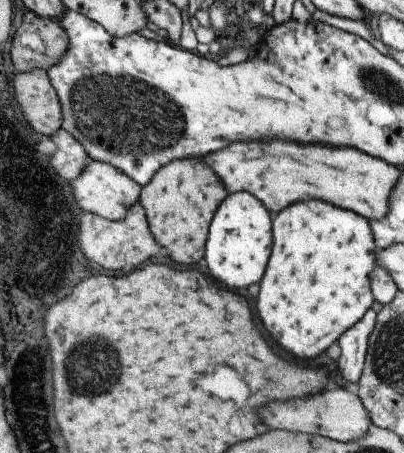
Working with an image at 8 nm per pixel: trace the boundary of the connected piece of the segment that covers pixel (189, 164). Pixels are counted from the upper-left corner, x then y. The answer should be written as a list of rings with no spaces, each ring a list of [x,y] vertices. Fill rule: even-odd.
[[[190,157],[173,160],[157,170],[150,182],[142,187],[139,203],[146,212],[148,226],[156,242],[170,252],[170,258],[174,262],[192,266],[204,258],[210,221],[228,195],[218,174],[214,174],[214,170],[206,162],[202,162],[202,157]]]

